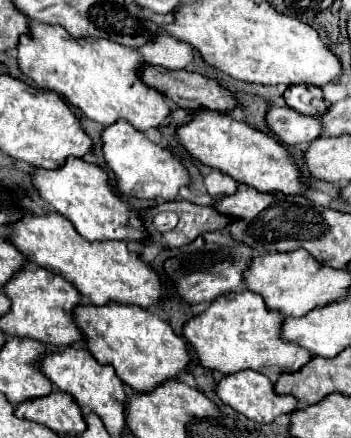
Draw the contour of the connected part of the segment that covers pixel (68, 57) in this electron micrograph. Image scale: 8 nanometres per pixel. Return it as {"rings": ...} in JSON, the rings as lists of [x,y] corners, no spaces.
{"rings":[[[38,21],[30,23],[30,31],[30,37],[20,37],[18,63],[22,73],[28,75],[38,89],[58,93],[88,119],[98,121],[104,127],[124,119],[136,129],[148,131],[170,121],[172,107],[168,107],[164,93],[146,85],[140,77],[146,59],[136,49],[98,37],[74,39],[66,29]]]}

